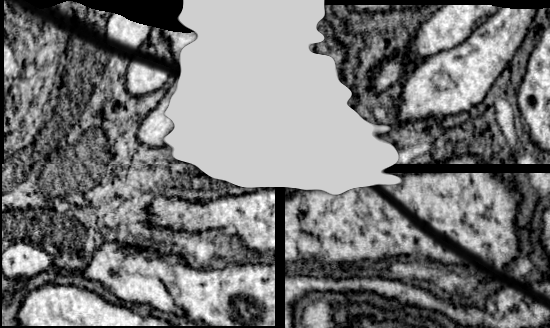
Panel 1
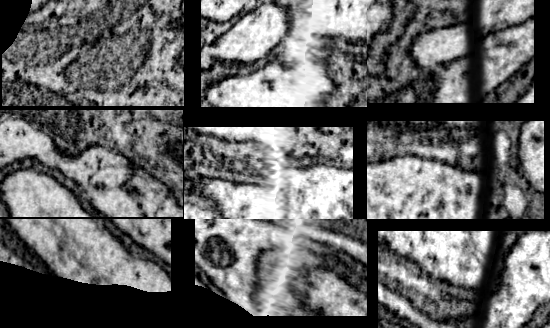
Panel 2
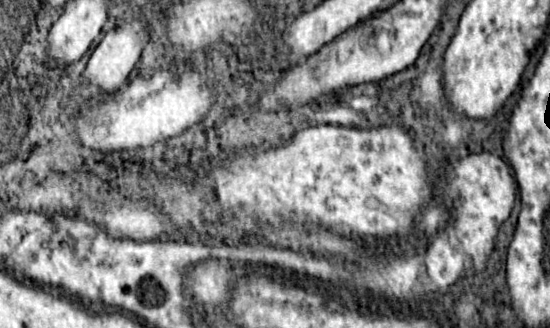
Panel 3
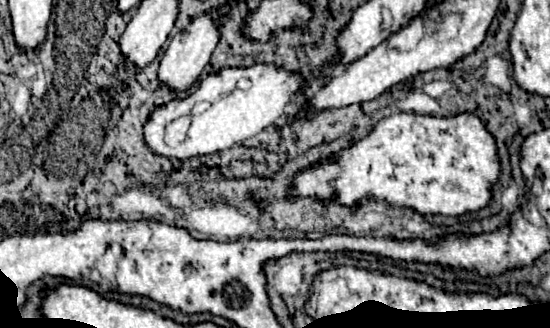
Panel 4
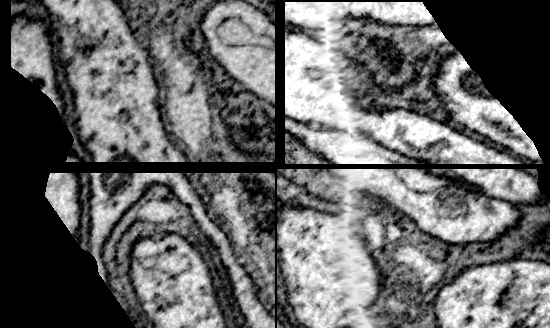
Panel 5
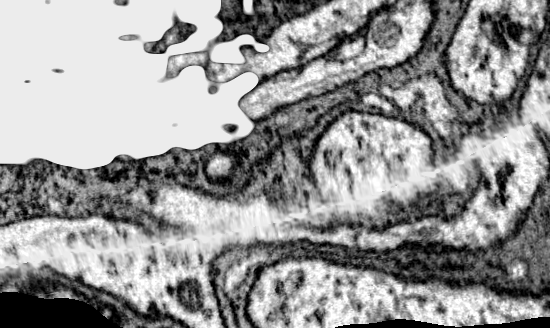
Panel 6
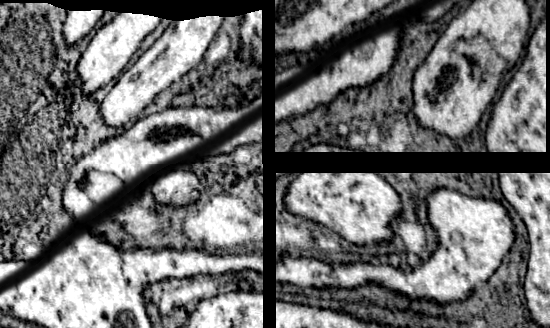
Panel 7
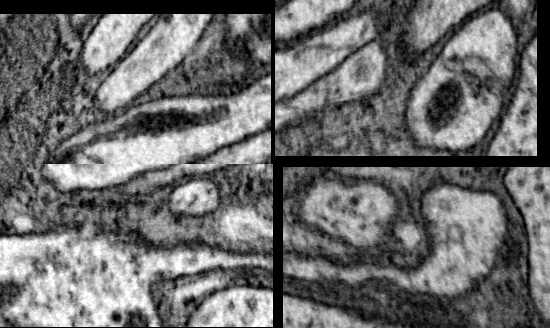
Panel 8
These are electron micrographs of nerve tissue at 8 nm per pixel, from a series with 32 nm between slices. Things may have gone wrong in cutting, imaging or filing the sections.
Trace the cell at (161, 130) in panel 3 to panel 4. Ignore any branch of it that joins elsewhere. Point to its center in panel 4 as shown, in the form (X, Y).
(239, 101)

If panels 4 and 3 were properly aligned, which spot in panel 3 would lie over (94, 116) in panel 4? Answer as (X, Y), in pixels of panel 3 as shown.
(21, 105)

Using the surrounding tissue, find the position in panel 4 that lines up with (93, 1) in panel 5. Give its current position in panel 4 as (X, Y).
(74, 235)

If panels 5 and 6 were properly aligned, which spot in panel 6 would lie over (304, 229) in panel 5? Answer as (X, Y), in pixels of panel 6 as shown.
(325, 159)

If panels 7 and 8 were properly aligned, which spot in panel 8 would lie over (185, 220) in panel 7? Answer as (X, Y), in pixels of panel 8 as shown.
(201, 225)

